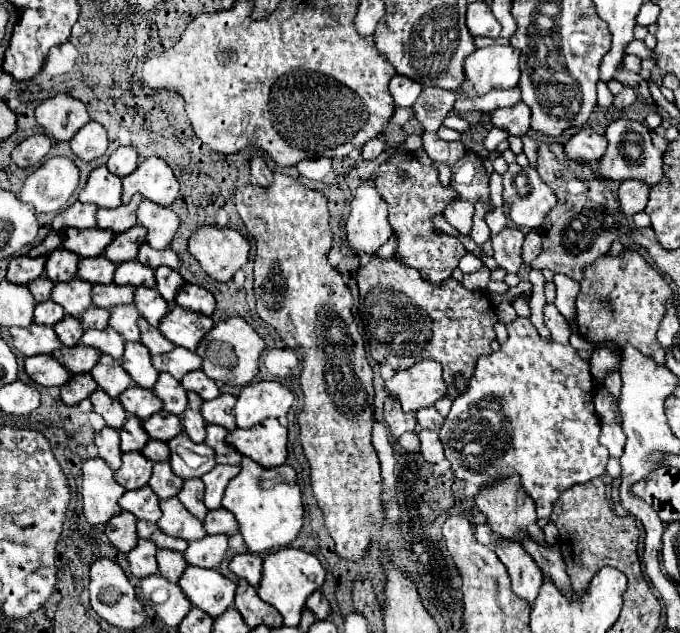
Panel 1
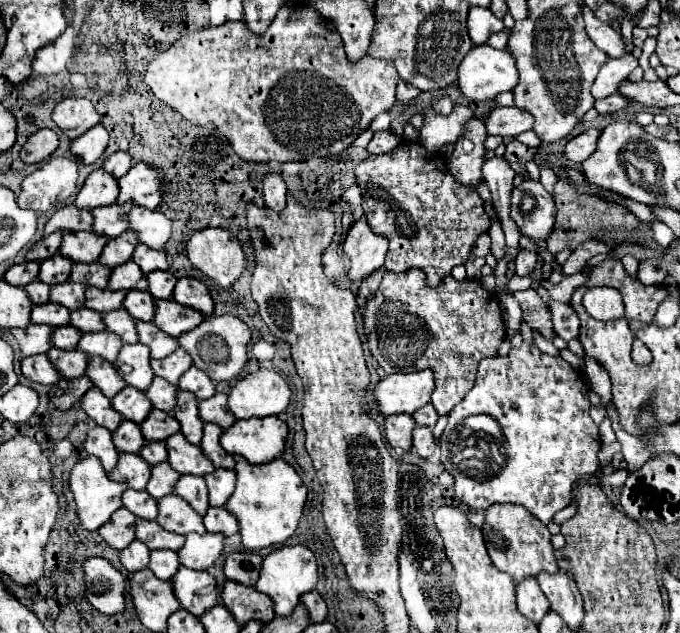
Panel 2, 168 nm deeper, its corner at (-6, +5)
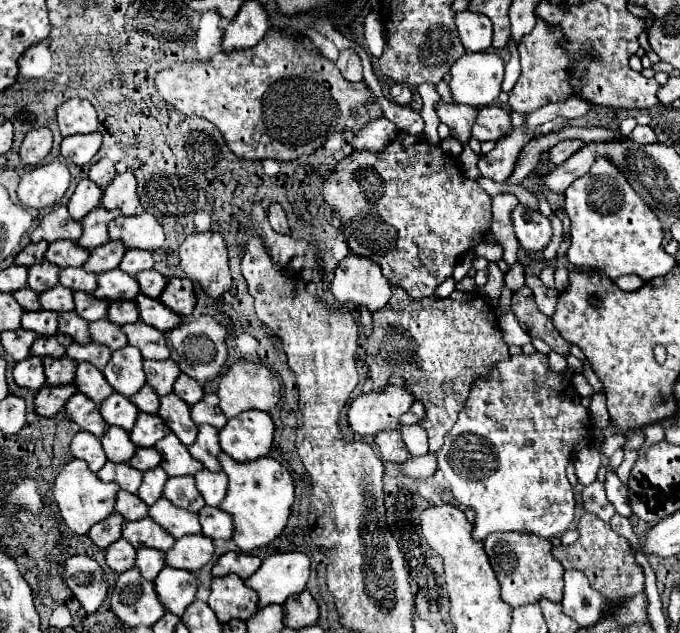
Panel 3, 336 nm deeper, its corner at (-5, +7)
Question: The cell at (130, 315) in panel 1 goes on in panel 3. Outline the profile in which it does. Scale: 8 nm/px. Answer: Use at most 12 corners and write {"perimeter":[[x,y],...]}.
{"perimeter":[[107,318],[91,322],[91,342],[119,350],[125,334]]}

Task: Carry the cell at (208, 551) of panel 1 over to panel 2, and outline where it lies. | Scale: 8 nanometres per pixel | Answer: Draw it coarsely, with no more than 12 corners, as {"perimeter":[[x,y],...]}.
{"perimeter":[[188,534],[180,562],[206,570],[224,550],[222,534]]}

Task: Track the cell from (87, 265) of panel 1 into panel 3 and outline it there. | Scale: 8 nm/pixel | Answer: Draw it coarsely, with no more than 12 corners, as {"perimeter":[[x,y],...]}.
{"perimeter":[[63,268],[59,284],[91,294],[97,276],[83,268]]}

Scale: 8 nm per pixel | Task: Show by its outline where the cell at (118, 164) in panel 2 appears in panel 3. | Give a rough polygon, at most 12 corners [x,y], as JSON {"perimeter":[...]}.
{"perimeter":[[103,158],[89,168],[89,180],[105,188],[115,178],[115,164]]}

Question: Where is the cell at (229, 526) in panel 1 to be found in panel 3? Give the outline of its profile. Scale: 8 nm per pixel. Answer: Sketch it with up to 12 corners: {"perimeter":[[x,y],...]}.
{"perimeter":[[205,506],[199,512],[201,534],[231,540],[233,524],[227,512]]}

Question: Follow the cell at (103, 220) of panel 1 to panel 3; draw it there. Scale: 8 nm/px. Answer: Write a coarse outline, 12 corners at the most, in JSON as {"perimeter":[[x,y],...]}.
{"perimeter":[[95,208],[83,218],[77,246],[93,250],[105,242],[107,224],[121,212]]}

